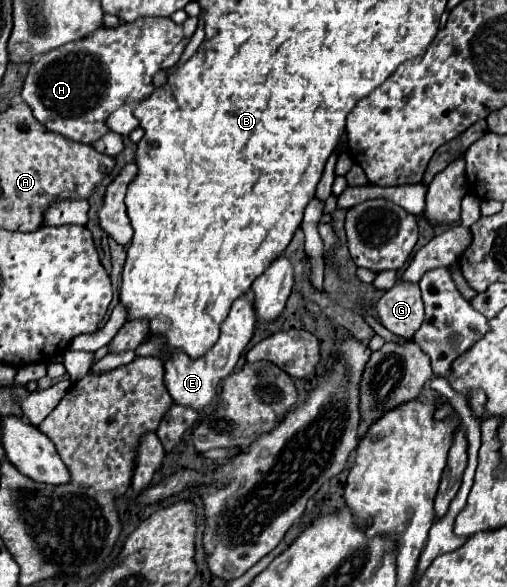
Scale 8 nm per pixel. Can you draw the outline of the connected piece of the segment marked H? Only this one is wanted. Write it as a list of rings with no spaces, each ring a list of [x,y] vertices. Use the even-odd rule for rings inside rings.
[[[143,18],[135,22],[123,22],[117,28],[99,28],[85,40],[75,40],[57,48],[55,52],[43,54],[37,62],[31,64],[25,78],[21,98],[31,106],[33,116],[45,124],[51,132],[63,134],[75,142],[93,144],[109,130],[107,118],[123,104],[145,100],[151,94],[151,78],[161,70],[161,62],[173,52],[173,48],[183,40],[183,28],[171,18]]]

